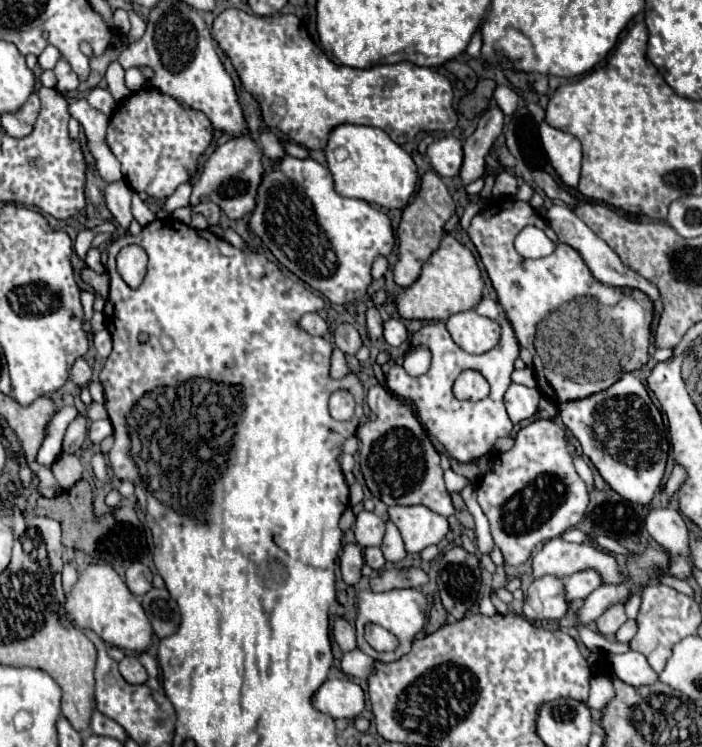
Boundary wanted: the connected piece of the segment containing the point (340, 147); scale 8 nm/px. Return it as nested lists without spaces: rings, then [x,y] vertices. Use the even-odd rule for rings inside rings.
[[[342,123],[330,131],[324,149],[328,169],[334,177],[334,189],[342,197],[354,197],[376,203],[386,209],[404,209],[416,189],[418,173],[412,157],[396,145],[382,129]]]

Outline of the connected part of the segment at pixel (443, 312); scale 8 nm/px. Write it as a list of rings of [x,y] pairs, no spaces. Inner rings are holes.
[[[446,233],[440,241],[440,247],[422,265],[420,277],[410,287],[402,287],[396,293],[394,301],[400,317],[404,319],[446,321],[454,313],[474,309],[482,297],[482,287],[484,281],[474,261],[474,255],[462,243],[458,243],[450,233]]]

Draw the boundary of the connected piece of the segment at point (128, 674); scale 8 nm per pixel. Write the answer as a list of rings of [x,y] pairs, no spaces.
[[[128,653],[122,661],[120,661],[120,673],[128,683],[146,683],[148,681],[148,673],[142,667],[142,663],[138,661],[136,655]]]

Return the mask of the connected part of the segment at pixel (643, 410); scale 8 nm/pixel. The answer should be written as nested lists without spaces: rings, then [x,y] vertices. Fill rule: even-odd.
[[[626,373],[620,381],[600,393],[560,405],[560,417],[580,441],[582,453],[596,465],[604,481],[620,497],[636,505],[652,503],[664,477],[668,439],[662,415],[638,377]]]

